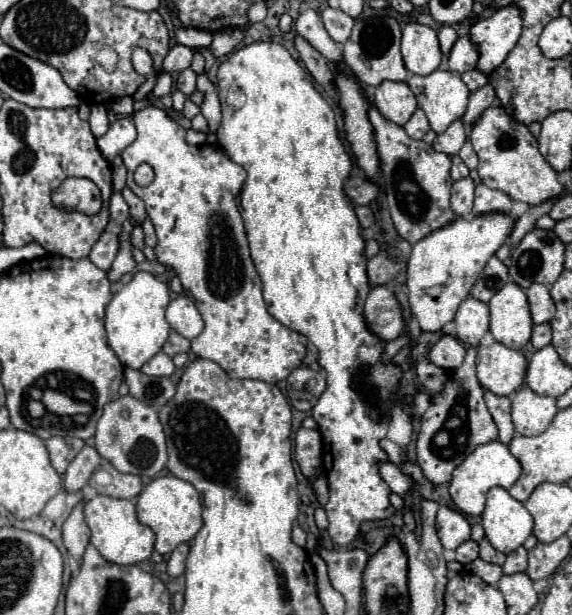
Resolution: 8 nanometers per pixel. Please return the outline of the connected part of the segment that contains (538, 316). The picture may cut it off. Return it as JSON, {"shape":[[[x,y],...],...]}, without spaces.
{"shape":[[[533,283],[525,293],[531,305],[533,323],[549,323],[555,315],[555,303],[549,295],[549,287],[541,283]]]}

